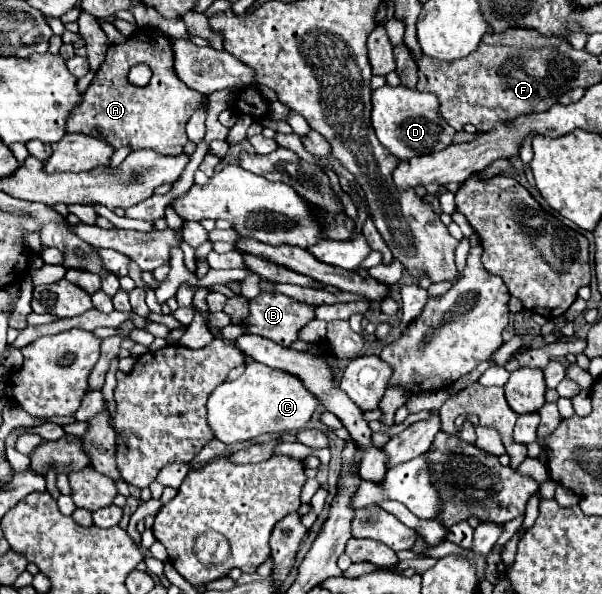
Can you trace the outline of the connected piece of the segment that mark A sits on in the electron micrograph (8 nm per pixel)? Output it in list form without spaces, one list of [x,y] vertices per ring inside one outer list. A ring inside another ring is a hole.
[[[138,29],[138,33],[130,37],[130,41],[122,45],[110,45],[104,63],[100,65],[90,87],[82,95],[82,105],[76,105],[70,111],[66,119],[66,133],[84,133],[90,137],[100,137],[102,141],[110,143],[114,151],[120,147],[128,147],[132,151],[154,149],[160,155],[180,155],[186,145],[186,123],[200,101],[202,95],[194,93],[192,89],[186,89],[186,85],[182,85],[182,81],[178,81],[178,75],[174,73],[174,53],[170,39],[156,29]],[[138,63],[148,63],[152,67],[152,79],[146,87],[136,87],[128,81],[128,71]]]

